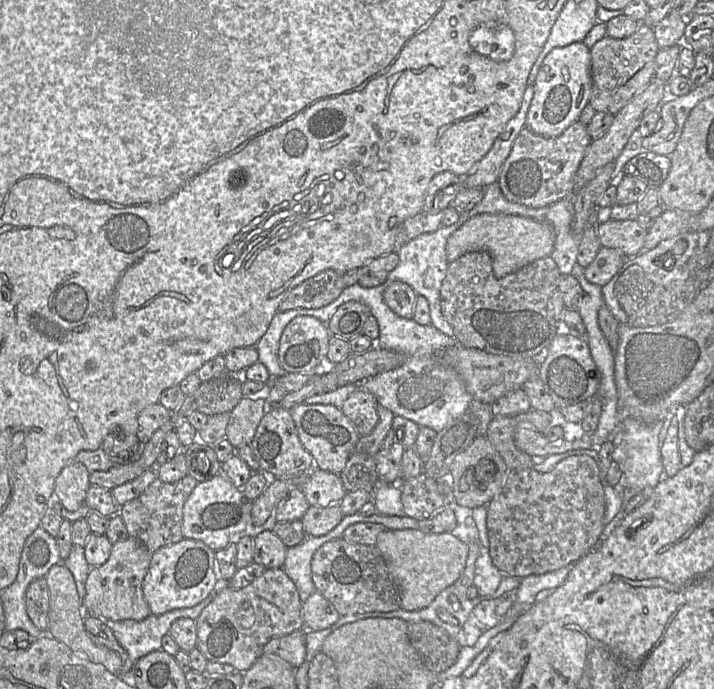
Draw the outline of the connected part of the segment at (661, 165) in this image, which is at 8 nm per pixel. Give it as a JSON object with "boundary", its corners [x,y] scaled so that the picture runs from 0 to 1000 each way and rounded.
{"boundary":[[[901,218],[874,239],[866,260],[873,254],[884,254],[899,261],[908,271],[923,273],[934,258],[938,242],[938,226]]]}

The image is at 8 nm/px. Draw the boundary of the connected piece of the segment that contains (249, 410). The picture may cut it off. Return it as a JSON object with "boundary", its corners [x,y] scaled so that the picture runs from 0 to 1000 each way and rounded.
{"boundary":[[[368,573],[359,578],[340,576],[325,594],[317,636],[328,650],[352,644],[360,620],[377,591]]]}

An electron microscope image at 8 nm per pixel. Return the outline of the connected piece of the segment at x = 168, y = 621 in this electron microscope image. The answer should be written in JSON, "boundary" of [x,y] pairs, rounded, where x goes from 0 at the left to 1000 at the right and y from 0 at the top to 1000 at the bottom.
{"boundary":[[[304,852],[276,878],[251,882],[225,893],[213,893],[190,901],[148,901],[167,935],[178,945],[182,955],[190,961],[197,954],[225,942],[227,926],[235,920],[241,904],[254,897],[275,900],[283,885],[297,872],[304,861]]]}

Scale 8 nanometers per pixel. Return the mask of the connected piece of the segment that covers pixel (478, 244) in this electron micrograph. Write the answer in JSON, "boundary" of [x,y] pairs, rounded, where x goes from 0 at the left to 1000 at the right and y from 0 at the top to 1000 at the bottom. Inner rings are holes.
{"boundary":[[[676,309],[657,318],[627,345],[625,370],[629,386],[651,367],[681,364],[689,373],[692,399],[704,403],[749,377],[770,372],[776,354],[776,332],[765,322],[723,312]]]}

